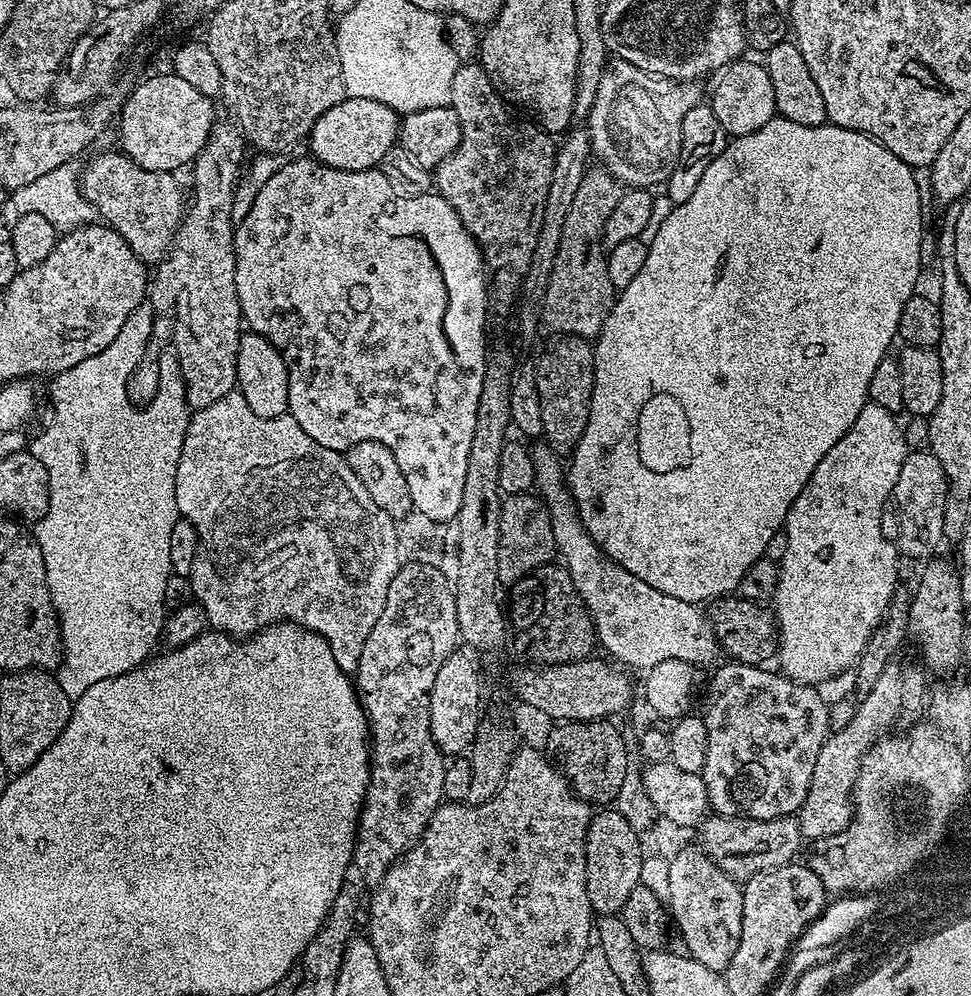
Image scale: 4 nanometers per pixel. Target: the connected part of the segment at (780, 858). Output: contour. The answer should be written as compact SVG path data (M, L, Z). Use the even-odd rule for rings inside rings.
M709 814L700 821L699 832L699 847L737 882L745 882L759 872L793 863L797 859L796 851L802 845L800 822L795 815L769 820L742 820L738 816Z

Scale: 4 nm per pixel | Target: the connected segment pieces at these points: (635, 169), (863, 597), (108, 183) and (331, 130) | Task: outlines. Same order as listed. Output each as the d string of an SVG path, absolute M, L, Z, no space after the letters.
M609 59L602 82L598 85L598 98L594 98L594 106L586 121L593 157L624 186L644 188L644 168L666 180L680 157L682 118L686 118L694 105L701 103L700 87L696 82L671 80L647 72L625 60Z
M871 402L865 404L858 414L858 418L854 418L854 426L850 426L850 430L846 430L846 434L842 434L842 438L838 438L838 442L834 442L834 446L830 446L830 454L826 454L826 458L822 458L822 462L818 462L818 466L814 466L814 474L810 474L810 482L806 482L802 494L798 494L798 498L794 498L794 506L790 506L788 511L788 517L782 529L786 534L786 554L778 561L779 576L774 595L774 603L776 602L774 615L778 629L779 671L790 679L798 681L799 684L820 686L823 685L823 680L828 680L831 676L846 671L847 668L849 671L859 660L870 634L874 634L874 630L884 619L888 603L895 595L898 586L896 585L898 549L889 537L888 540L884 537L884 524L880 519L884 516L884 503L887 500L889 503L890 497L895 493L898 470L902 470L902 462L910 451L909 445L904 445L904 436L900 433L900 424L896 420L899 419L890 410Z
M119 151L116 152L100 152L84 169L79 169L80 189L84 197L92 203L95 215L128 243L130 250L134 250L139 260L143 260L145 265L155 266L168 255L172 239L180 231L180 221L183 220L186 211L185 189L184 192L180 189L177 177L173 173L142 170L142 166L138 166L131 158Z
M348 96L338 106L330 106L310 133L311 155L321 164L342 170L366 170L376 168L382 162L386 150L397 143L401 117L390 106L374 102L374 98Z

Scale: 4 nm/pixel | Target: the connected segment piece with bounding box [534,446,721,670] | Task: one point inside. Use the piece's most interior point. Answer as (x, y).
(637, 625)

